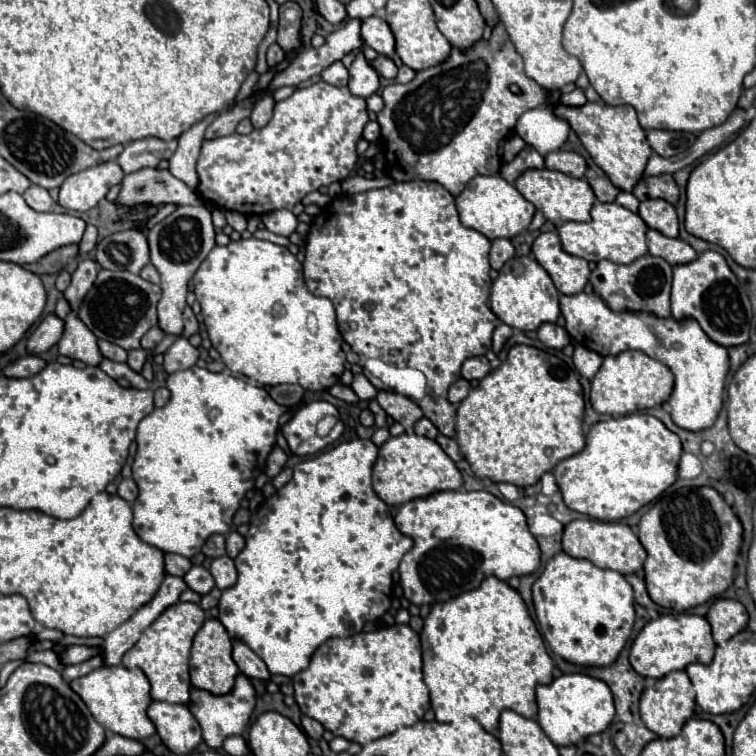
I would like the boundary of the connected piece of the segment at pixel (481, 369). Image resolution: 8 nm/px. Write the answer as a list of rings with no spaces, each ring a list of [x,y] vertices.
[[[476,356],[476,358],[468,358],[462,364],[462,376],[466,380],[480,380],[490,372],[490,364],[486,356]]]

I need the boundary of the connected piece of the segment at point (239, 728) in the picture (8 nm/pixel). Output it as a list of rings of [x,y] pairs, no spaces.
[[[238,674],[236,680],[234,680],[234,686],[228,694],[222,694],[222,696],[216,696],[212,692],[206,692],[206,690],[198,690],[198,688],[192,688],[190,690],[190,712],[194,714],[194,718],[200,722],[200,728],[202,728],[202,740],[210,746],[210,748],[220,748],[222,742],[228,738],[228,736],[234,736],[234,734],[242,734],[244,728],[248,726],[250,722],[250,716],[254,712],[254,706],[256,706],[256,692],[254,692],[254,686],[250,682],[248,676],[244,674]]]

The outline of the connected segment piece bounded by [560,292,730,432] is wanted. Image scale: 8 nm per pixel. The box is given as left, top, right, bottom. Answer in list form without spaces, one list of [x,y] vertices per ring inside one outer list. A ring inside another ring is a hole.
[[[596,294],[560,296],[560,310],[566,318],[566,330],[578,344],[592,348],[602,356],[624,350],[640,350],[654,360],[664,362],[676,376],[672,396],[672,422],[684,430],[700,432],[716,422],[722,408],[722,392],[730,370],[728,350],[712,344],[696,320],[676,322],[674,318],[656,318],[646,312],[612,312]]]

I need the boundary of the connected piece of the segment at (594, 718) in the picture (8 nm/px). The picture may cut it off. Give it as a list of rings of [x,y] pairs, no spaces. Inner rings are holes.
[[[564,674],[552,684],[536,686],[536,700],[538,724],[554,746],[578,744],[592,734],[604,732],[614,716],[614,700],[610,688],[602,680],[590,678],[586,674]]]

